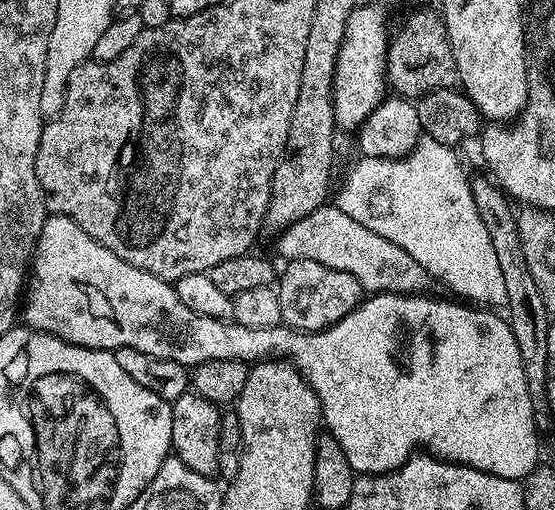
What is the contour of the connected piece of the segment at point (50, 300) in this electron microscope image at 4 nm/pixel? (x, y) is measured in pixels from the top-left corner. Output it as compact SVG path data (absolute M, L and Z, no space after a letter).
M56 215L46 216L43 223L43 231L39 231L37 247L33 251L31 262L31 276L27 281L27 292L23 297L24 324L30 329L38 329L41 333L50 333L56 337L62 337L70 341L72 345L82 345L88 349L122 349L123 347L135 347L135 351L144 351L147 355L155 355L155 359L171 359L175 363L186 367L196 367L208 361L243 361L256 363L270 359L284 359L300 370L305 381L315 391L315 395L321 404L321 420L324 428L343 447L343 455L347 455L347 463L351 463L354 474L364 475L366 473L390 473L397 469L404 461L408 461L418 450L428 451L434 457L440 457L446 461L452 461L459 465L469 465L491 475L499 475L503 479L521 481L530 471L536 469L539 464L537 458L537 429L539 422L533 414L531 395L527 391L527 375L523 375L523 359L519 355L519 343L515 343L515 335L511 331L508 320L501 317L500 312L490 311L485 307L474 307L460 300L444 301L441 297L425 297L429 295L414 295L411 293L375 293L366 296L361 304L351 311L339 323L335 323L326 329L320 329L318 333L302 333L300 329L290 329L282 323L275 327L243 327L238 321L222 319L219 317L208 317L199 315L179 299L176 288L170 282L159 279L115 255L103 243L99 243L79 223L72 221L70 217L58 217Z

